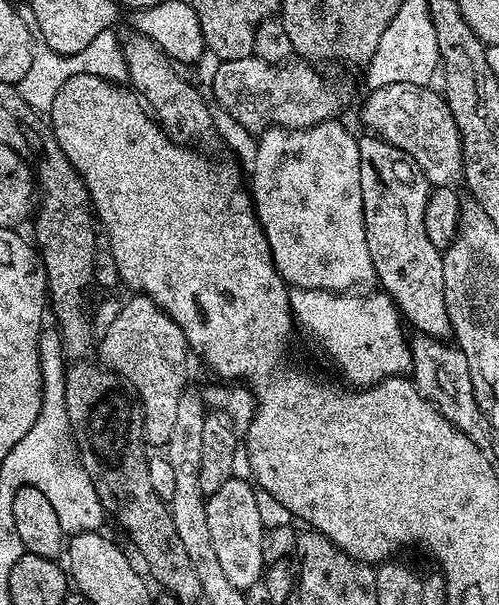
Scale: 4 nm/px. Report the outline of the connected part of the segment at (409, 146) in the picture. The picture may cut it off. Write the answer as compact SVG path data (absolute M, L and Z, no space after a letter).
M394 83L381 89L373 89L364 101L360 117L365 130L381 137L386 143L398 147L418 163L426 175L429 186L457 184L464 167L464 147L460 142L458 123L450 111L448 102L429 86L412 86L410 83Z

